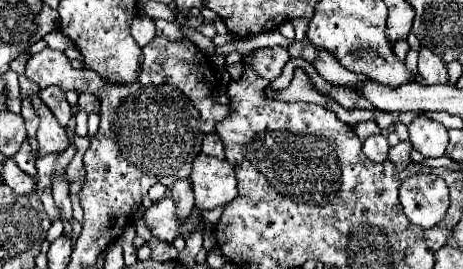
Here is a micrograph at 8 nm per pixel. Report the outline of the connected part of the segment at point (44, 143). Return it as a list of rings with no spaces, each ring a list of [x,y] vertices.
[[[33,95],[31,99],[37,105],[35,111],[37,111],[39,119],[41,119],[39,131],[37,131],[37,143],[39,143],[37,153],[39,153],[39,157],[63,153],[69,147],[69,139],[67,139],[65,129],[55,121],[55,117],[51,117],[51,111],[39,101],[37,95]]]

